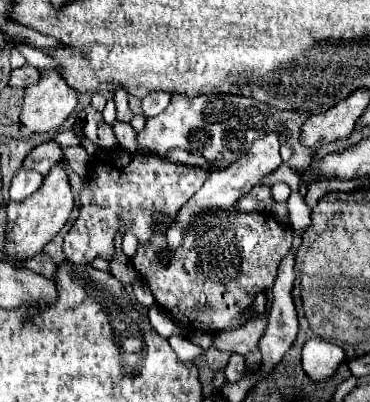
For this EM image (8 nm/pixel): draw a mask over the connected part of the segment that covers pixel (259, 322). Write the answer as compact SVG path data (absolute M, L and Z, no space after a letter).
M260 315L238 329L230 329L230 331L226 329L222 333L214 333L212 345L224 353L246 355L246 353L258 349L258 341L260 341L266 325L268 325L268 315Z

